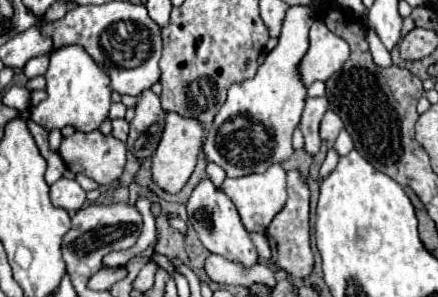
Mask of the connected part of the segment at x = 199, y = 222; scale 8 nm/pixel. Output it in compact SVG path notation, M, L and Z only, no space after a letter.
M205 176L193 190L189 202L187 202L187 216L189 216L189 224L195 228L201 244L213 252L213 254L221 254L231 262L239 262L245 268L251 268L253 264L259 264L259 254L253 248L253 242L249 240L249 232L245 230L245 226L241 224L241 218L237 214L235 204L229 200L229 196L217 188L209 176Z

